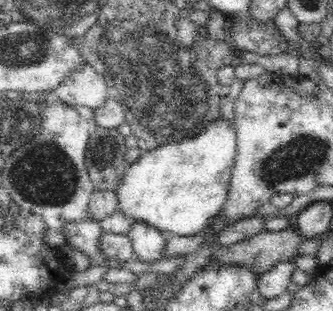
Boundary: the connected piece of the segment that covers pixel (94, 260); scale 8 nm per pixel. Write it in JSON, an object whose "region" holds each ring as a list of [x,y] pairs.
{"region":[[[95,219],[69,222],[63,228],[65,242],[87,255],[91,265],[103,265],[107,260],[105,253],[99,249],[102,232],[100,221]]]}

